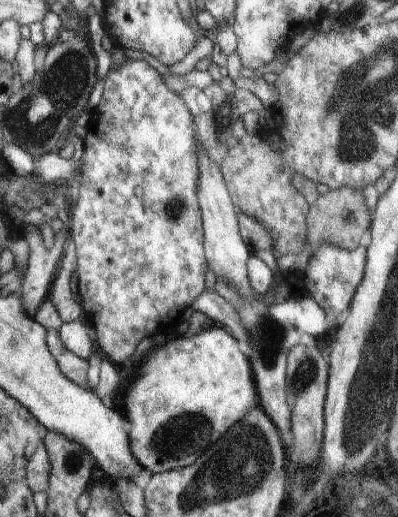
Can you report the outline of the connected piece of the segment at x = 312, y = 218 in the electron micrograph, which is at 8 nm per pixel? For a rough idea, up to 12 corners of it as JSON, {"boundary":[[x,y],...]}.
{"boundary":[[353,186],[321,194],[307,214],[311,252],[359,248],[371,226]]}

